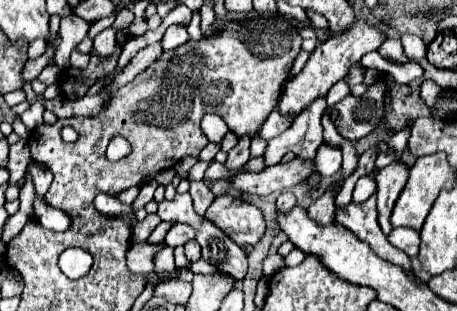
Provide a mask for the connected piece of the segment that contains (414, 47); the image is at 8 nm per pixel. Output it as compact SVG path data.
M403 35L401 37L401 43L403 43L405 55L409 59L419 61L419 59L425 59L427 57L427 45L423 43L421 37L417 37L417 35Z

